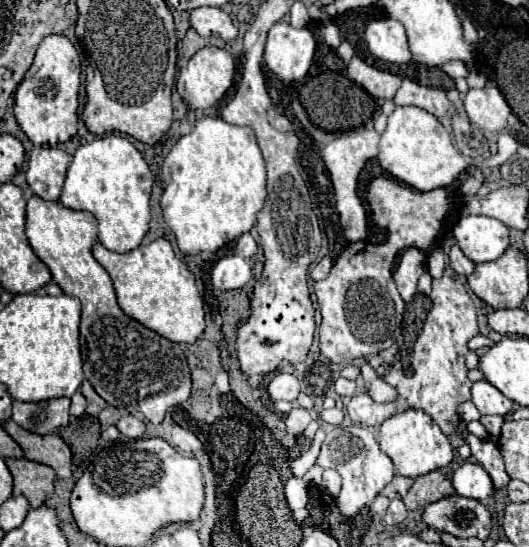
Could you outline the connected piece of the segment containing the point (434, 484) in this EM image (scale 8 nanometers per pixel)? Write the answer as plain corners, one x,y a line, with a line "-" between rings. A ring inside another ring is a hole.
440,471
426,473
422,477
414,479
414,485
410,487
408,495
404,497
404,505
408,509
426,507
438,499
444,499
448,495
454,495
454,487
448,477
444,477

